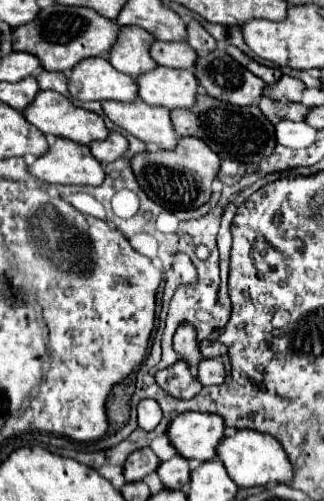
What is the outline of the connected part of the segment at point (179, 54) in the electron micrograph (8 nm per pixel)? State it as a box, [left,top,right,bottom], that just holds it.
[151,42,199,70]

